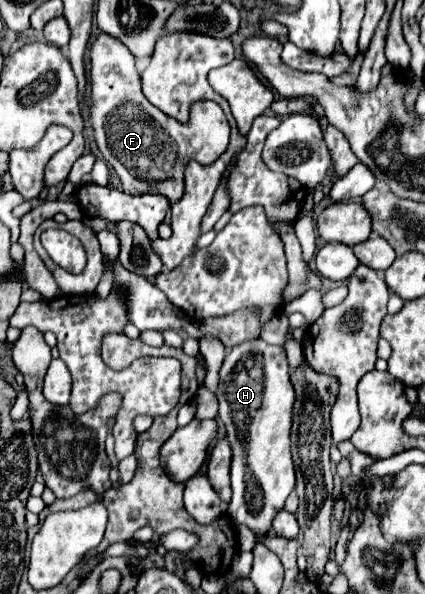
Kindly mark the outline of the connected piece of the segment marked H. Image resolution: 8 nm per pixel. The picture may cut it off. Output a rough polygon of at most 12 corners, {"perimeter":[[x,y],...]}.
{"perimeter":[[227,350],[227,514],[255,536],[295,488],[287,354]]}

